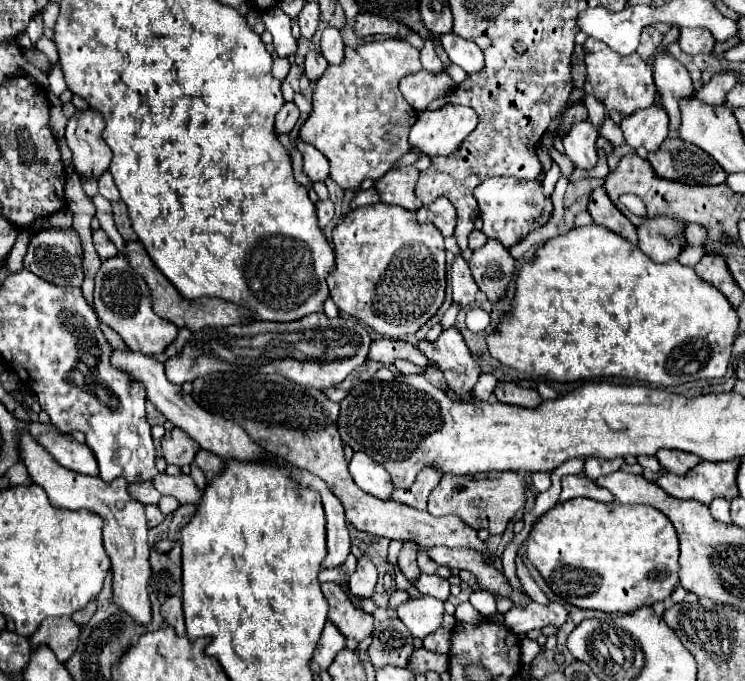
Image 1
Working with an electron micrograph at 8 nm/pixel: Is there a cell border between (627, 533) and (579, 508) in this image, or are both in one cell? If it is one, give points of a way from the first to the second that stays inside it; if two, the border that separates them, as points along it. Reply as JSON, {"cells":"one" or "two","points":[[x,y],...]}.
{"cells":"one","points":[[609,522]]}

